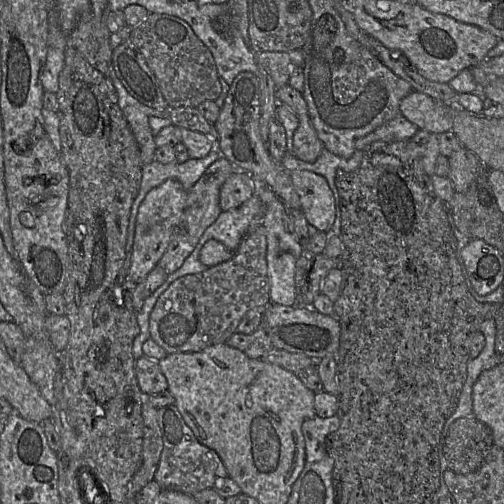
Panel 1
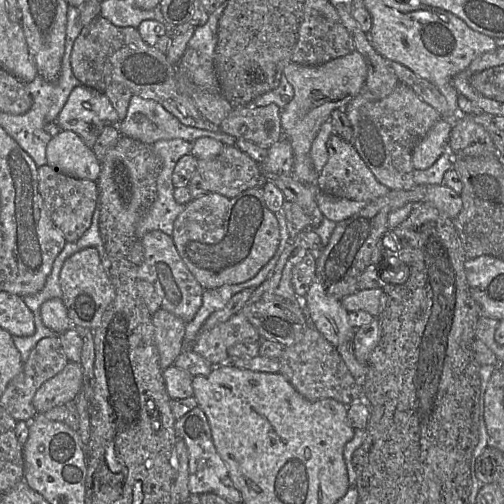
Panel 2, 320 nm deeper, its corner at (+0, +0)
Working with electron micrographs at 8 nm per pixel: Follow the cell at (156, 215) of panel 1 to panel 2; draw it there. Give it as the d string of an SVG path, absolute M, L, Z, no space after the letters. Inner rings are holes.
M162 307L151 315L151 319L155 329L159 364L163 371L172 366L185 349L186 323Z

